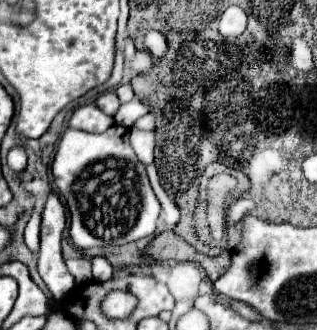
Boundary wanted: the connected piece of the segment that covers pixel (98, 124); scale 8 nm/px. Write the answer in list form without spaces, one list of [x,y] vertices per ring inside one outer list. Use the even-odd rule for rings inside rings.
[[[84,105],[78,107],[70,117],[70,127],[88,131],[88,133],[102,133],[110,125],[114,125],[114,119],[106,113],[102,113],[96,105]]]

